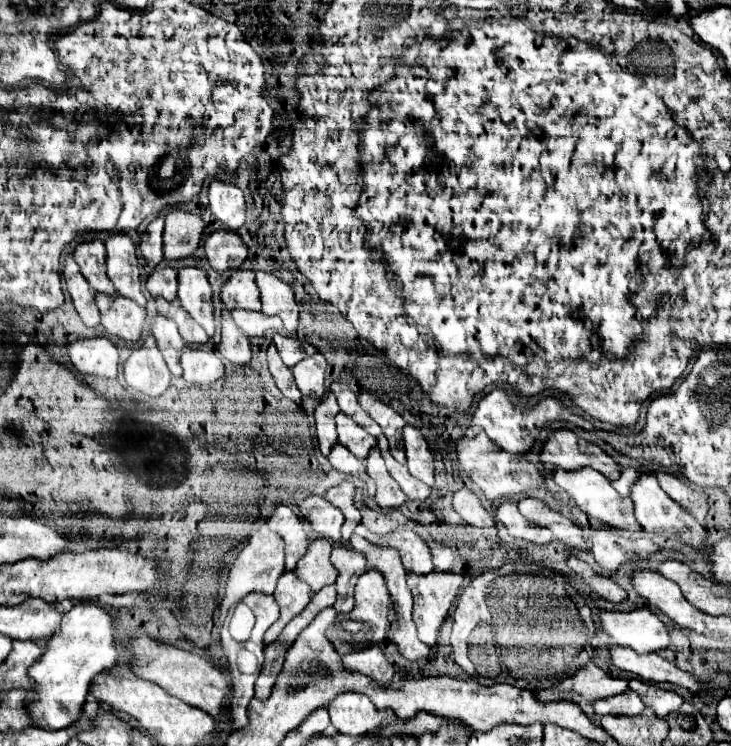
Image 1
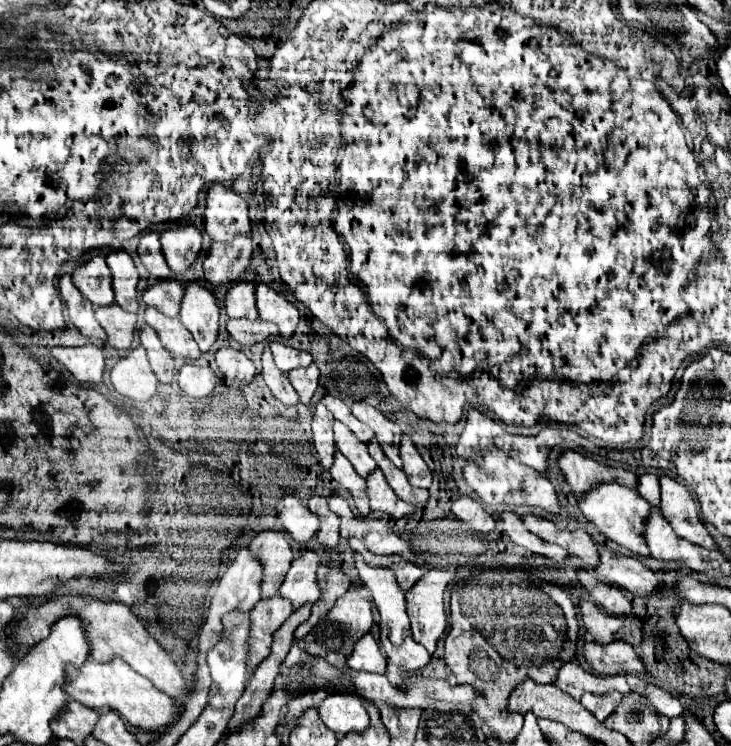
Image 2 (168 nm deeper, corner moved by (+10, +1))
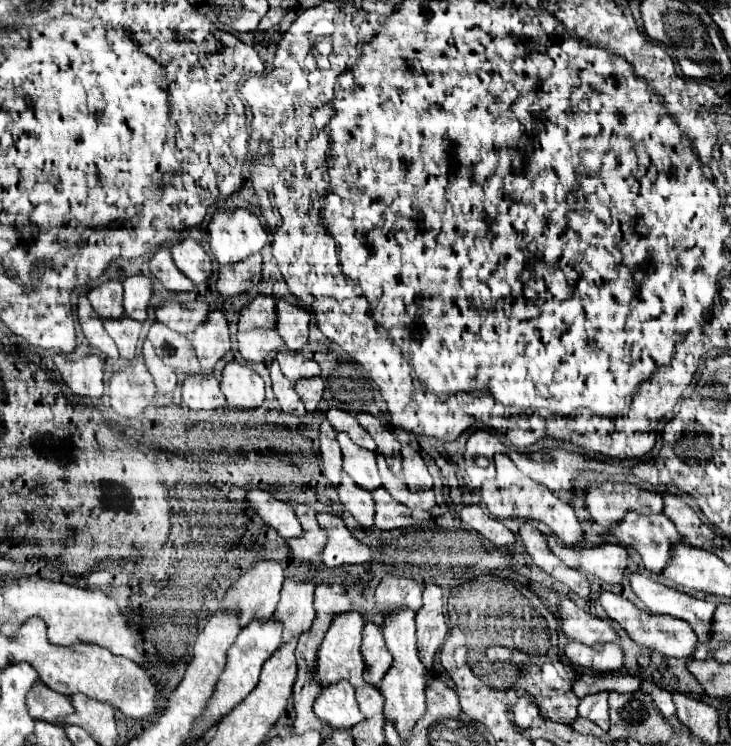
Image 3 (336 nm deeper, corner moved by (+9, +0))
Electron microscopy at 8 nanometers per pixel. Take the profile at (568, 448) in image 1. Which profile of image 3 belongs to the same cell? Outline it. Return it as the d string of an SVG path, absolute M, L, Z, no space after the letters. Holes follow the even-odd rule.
M606 483L598 489L586 491L586 503L592 519L610 529L620 523L626 513L662 513L662 495L638 489L626 483Z

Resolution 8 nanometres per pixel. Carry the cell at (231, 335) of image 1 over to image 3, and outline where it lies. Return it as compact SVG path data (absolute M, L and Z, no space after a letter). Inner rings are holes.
M236 361L224 367L220 387L228 401L228 409L248 411L248 409L260 407L264 401L262 377L254 369L240 365Z

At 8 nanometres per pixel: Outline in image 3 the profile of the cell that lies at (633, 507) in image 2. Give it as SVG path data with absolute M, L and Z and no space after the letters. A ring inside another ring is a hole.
M628 513L626 519L610 529L620 545L636 549L644 561L644 567L660 575L670 563L670 547L684 543L674 523L664 515L638 515Z

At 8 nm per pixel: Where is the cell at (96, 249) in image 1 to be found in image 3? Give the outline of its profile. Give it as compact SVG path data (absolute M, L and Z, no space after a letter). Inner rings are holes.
M108 281L88 293L88 299L94 307L94 311L102 319L122 319L122 283L120 281Z

